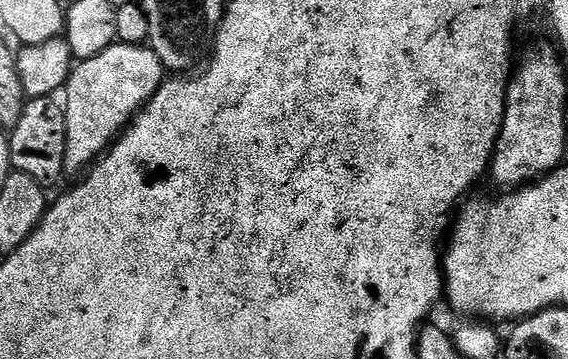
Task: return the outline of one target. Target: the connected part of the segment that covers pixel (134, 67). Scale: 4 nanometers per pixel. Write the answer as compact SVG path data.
M113 43L98 55L79 62L68 76L66 94L68 101L63 102L66 115L66 159L65 174L80 175L96 164L112 148L113 141L132 124L137 113L145 103L160 90L166 80L166 70L158 55L147 44L123 45Z

